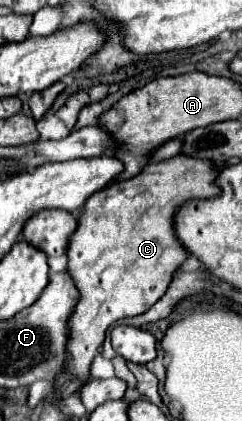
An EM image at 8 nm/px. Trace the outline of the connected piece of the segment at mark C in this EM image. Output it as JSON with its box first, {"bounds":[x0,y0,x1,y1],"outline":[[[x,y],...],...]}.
{"bounds":[55,154,221,386],"outline":[[[177,154],[157,164],[149,162],[137,176],[111,184],[109,188],[105,188],[105,192],[97,192],[97,196],[93,196],[93,200],[85,204],[83,214],[79,216],[77,232],[71,236],[67,250],[69,256],[67,270],[81,292],[81,300],[75,308],[75,314],[69,320],[71,340],[67,348],[71,360],[67,364],[67,370],[55,380],[55,386],[61,386],[69,378],[81,378],[81,380],[87,378],[91,358],[99,352],[105,338],[105,330],[121,318],[143,314],[145,310],[151,308],[153,302],[157,302],[167,292],[173,274],[189,258],[187,248],[181,244],[181,240],[175,234],[175,222],[173,222],[175,214],[187,200],[219,196],[221,188],[215,184],[219,174],[221,168],[213,164],[213,160]]]}

